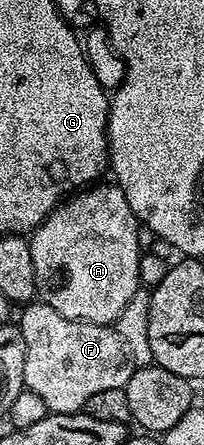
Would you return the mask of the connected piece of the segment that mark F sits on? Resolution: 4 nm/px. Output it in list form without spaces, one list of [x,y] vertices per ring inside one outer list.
[[[41,300],[22,306],[17,324],[25,339],[23,388],[45,402],[49,413],[78,413],[86,410],[89,399],[101,391],[126,386],[137,366],[115,327],[65,319]]]

